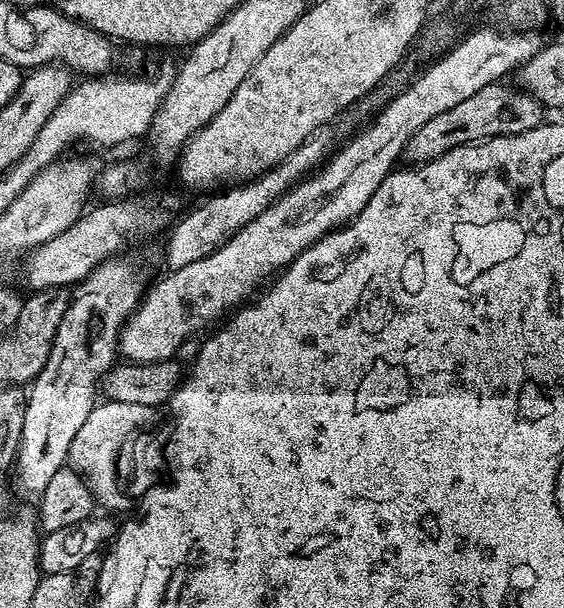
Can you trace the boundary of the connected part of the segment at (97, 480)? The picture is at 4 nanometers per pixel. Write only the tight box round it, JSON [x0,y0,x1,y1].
[67,399,131,511]

